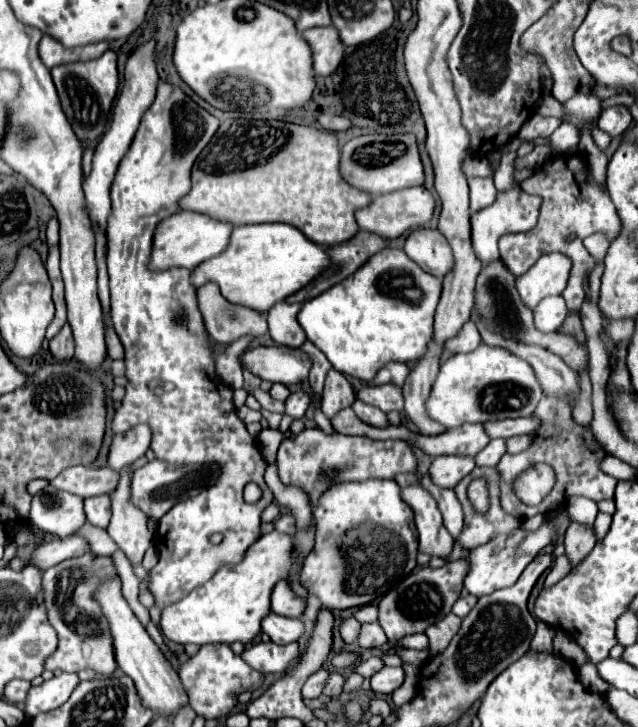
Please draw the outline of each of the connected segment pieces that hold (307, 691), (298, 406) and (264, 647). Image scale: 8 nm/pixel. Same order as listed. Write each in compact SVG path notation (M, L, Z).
M318 670L318 672L314 672L314 674L304 682L302 698L318 698L318 696L322 694L322 688L324 688L324 682L326 682L326 676L328 676L326 670Z
M296 390L294 394L288 396L284 414L292 416L292 418L302 418L304 412L306 412L306 408L308 408L308 404L310 404L310 396L304 390Z
M258 642L244 650L242 658L258 672L266 674L282 674L288 662L298 654L298 644L274 644L274 642Z

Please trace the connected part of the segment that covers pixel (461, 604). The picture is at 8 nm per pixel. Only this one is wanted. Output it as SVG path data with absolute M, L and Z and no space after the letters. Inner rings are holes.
M462 594L462 596L456 600L456 604L452 606L452 612L454 612L456 616L464 618L464 616L472 610L472 606L474 606L477 601L478 597L472 596L472 594Z

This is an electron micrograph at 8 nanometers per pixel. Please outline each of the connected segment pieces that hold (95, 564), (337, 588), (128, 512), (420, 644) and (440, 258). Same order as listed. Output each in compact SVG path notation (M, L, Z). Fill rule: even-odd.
M80 556L72 560L64 560L42 572L42 604L48 614L48 622L58 634L58 648L44 662L44 670L54 672L56 668L64 672L78 672L84 668L92 668L98 674L112 674L116 670L116 660L112 652L112 640L108 632L108 624L100 614L98 604L90 598L102 576L114 576L112 560L108 556Z
M368 478L364 482L332 484L332 488L320 496L314 508L314 522L316 544L304 560L300 584L328 610L346 610L370 604L382 598L392 586L396 586L416 568L418 536L414 528L414 514L410 506L400 498L400 486L394 480Z
M128 468L120 472L120 484L112 494L112 520L106 528L110 538L118 544L118 548L126 554L132 566L138 566L142 562L144 552L152 544L152 532L146 526L148 516L134 508L128 502L128 486L130 486L130 474Z
M412 634L412 636L404 636L404 638L396 640L396 644L402 646L402 648L418 648L418 650L422 650L422 648L428 646L428 638L424 634Z
M414 230L406 238L404 252L424 268L424 272L444 278L454 268L454 256L448 240L438 230Z

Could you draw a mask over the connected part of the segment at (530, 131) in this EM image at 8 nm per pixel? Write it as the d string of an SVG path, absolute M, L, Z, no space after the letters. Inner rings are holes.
M534 114L530 120L526 120L518 132L520 138L530 140L530 138L544 138L550 136L558 126L560 126L560 118L546 118L540 114Z

